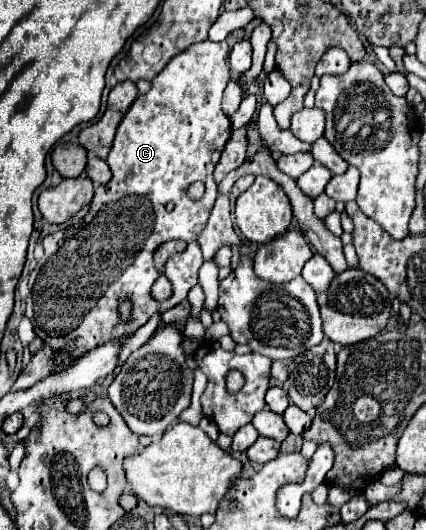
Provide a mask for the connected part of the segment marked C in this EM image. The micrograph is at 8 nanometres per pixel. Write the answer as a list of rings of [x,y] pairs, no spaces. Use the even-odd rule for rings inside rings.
[[[202,41],[190,45],[184,53],[176,55],[154,77],[150,91],[146,95],[138,95],[132,107],[126,111],[124,119],[120,121],[114,145],[106,159],[112,169],[112,179],[106,185],[94,189],[94,199],[90,203],[90,211],[86,213],[84,221],[44,237],[42,241],[44,259],[38,263],[40,269],[28,295],[30,307],[26,307],[26,315],[30,317],[36,335],[42,337],[46,345],[62,353],[62,365],[80,357],[80,353],[84,353],[86,349],[102,345],[108,339],[120,339],[136,333],[138,327],[142,327],[152,313],[156,311],[164,313],[166,309],[172,309],[182,299],[186,299],[188,291],[198,283],[198,269],[204,263],[198,245],[198,235],[208,223],[210,211],[218,197],[214,167],[232,133],[230,119],[220,109],[222,93],[230,81],[226,55],[228,55],[226,41],[220,43]],[[192,181],[202,181],[206,185],[206,193],[200,201],[192,201],[186,195],[186,187]],[[168,201],[174,203],[172,213],[166,211]],[[170,239],[184,239],[188,247],[186,251],[174,255],[166,263],[164,275],[172,283],[172,297],[166,301],[158,301],[152,297],[152,285],[158,279],[152,255],[160,243]],[[122,301],[130,301],[132,305],[128,321],[120,319],[118,305]]]

